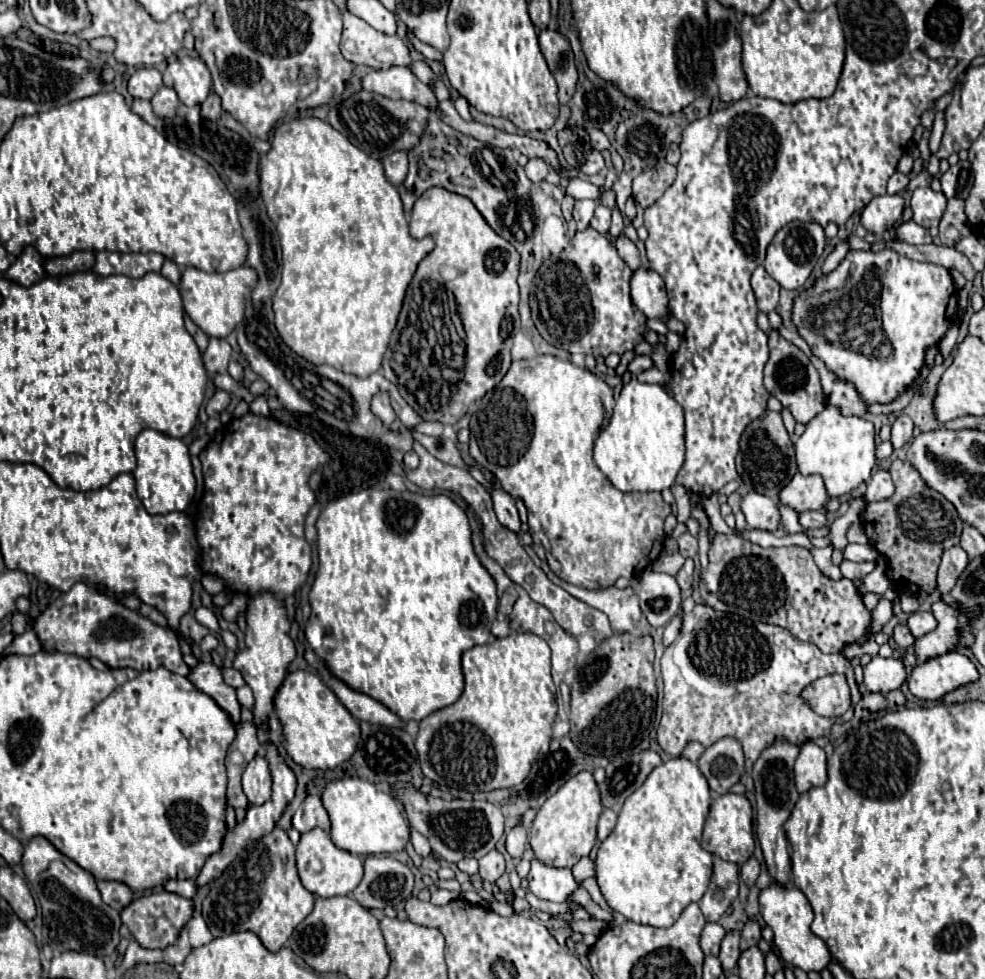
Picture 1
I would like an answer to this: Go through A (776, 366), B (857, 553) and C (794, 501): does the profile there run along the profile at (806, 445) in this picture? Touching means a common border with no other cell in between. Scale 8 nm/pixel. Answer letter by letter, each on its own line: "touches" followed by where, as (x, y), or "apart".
A: touches (817, 413)
B: apart
C: touches (822, 479)

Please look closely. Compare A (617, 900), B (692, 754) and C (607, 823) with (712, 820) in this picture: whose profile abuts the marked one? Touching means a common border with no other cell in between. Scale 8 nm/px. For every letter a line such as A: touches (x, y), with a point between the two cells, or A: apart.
A: touches (703, 827)
B: apart
C: apart

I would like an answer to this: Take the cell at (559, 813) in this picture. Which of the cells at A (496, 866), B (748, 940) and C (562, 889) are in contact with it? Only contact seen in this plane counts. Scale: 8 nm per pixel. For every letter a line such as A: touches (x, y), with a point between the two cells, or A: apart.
A: apart
B: apart
C: touches (550, 866)

